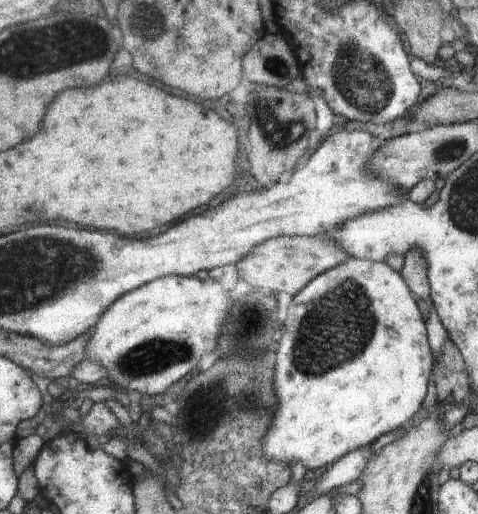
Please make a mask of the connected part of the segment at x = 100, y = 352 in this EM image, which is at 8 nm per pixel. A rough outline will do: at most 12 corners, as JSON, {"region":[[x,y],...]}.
{"region":[[168,275],[91,328],[88,359],[164,394],[229,318],[230,291]]}

